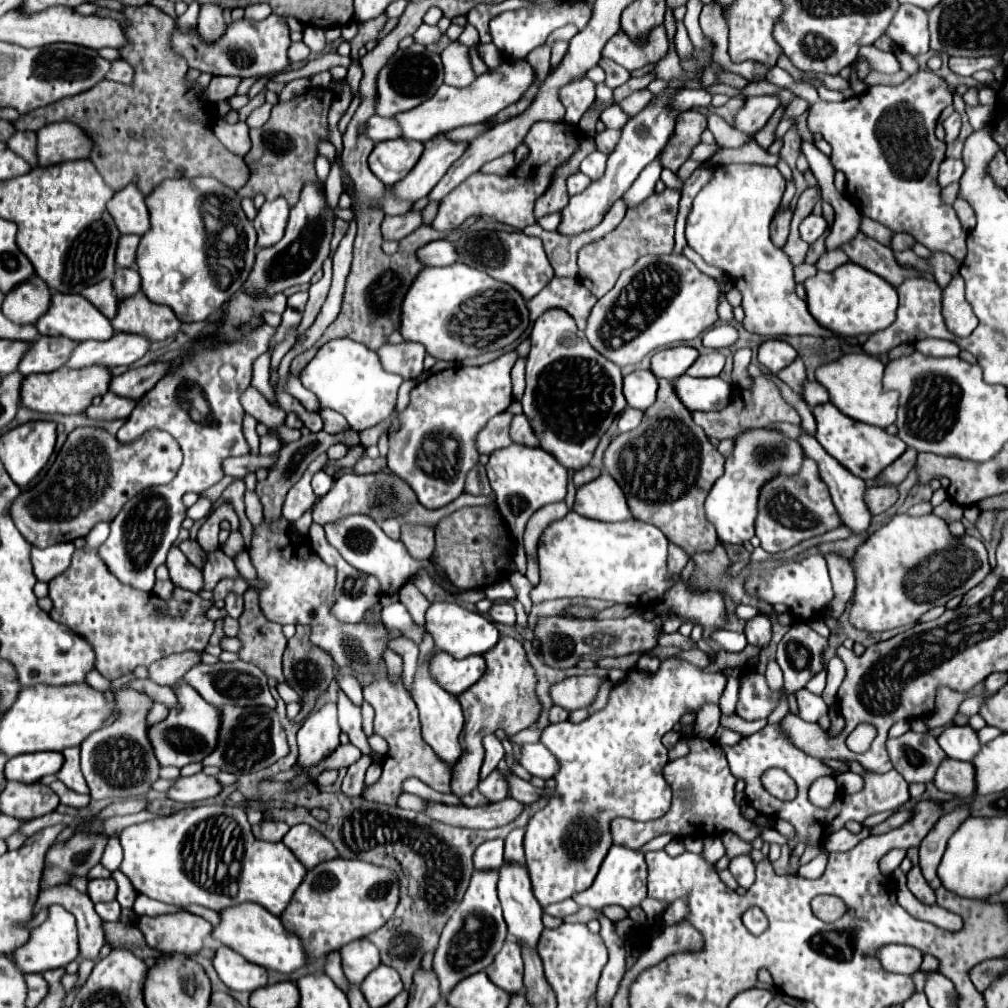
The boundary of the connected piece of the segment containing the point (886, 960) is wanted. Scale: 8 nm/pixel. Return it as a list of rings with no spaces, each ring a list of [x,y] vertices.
[[[885,945],[877,951],[877,957],[887,971],[905,975],[919,971],[923,961],[923,953],[911,945]]]

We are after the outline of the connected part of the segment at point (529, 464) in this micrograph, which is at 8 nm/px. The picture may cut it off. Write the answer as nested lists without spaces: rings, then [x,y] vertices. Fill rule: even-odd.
[[[511,443],[509,447],[493,451],[489,455],[489,463],[485,465],[485,469],[487,469],[489,483],[493,487],[493,493],[495,493],[499,513],[509,523],[511,533],[516,540],[512,559],[517,565],[518,572],[524,575],[527,570],[527,558],[523,545],[525,523],[539,507],[565,499],[567,469],[541,447],[525,447],[517,443]]]

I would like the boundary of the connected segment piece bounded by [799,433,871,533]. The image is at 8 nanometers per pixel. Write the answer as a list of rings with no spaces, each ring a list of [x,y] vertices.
[[[803,433],[803,435],[799,437],[799,443],[801,443],[805,455],[817,461],[821,479],[827,483],[827,487],[829,487],[829,491],[831,491],[833,503],[835,503],[835,507],[837,507],[837,511],[839,511],[839,515],[841,515],[841,519],[843,519],[843,525],[847,525],[849,529],[853,529],[853,533],[863,533],[863,531],[869,527],[869,523],[871,523],[871,513],[869,513],[869,507],[865,505],[865,489],[867,489],[867,487],[865,487],[865,481],[859,479],[859,477],[855,477],[853,473],[849,473],[849,471],[847,471],[843,465],[839,465],[829,453],[825,453],[825,449],[819,445],[819,441],[817,441],[815,437]]]

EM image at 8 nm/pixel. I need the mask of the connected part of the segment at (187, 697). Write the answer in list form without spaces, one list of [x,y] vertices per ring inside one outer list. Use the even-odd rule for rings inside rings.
[[[177,683],[173,691],[179,699],[177,707],[169,711],[165,721],[151,725],[149,737],[159,763],[181,769],[189,763],[203,761],[203,757],[207,757],[213,751],[213,747],[217,747],[217,725],[221,725],[221,713],[217,707],[209,705],[191,685]]]

